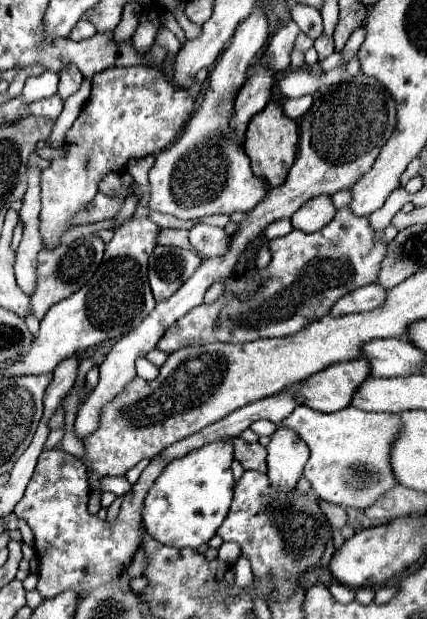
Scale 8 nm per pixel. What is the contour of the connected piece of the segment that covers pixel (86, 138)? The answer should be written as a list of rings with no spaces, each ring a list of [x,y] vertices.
[[[114,67],[96,73],[90,99],[64,135],[62,145],[48,141],[50,147],[62,149],[62,155],[50,159],[50,167],[40,175],[42,245],[56,249],[62,235],[78,225],[74,217],[90,205],[98,183],[110,171],[122,173],[132,157],[148,157],[172,145],[192,113],[192,95],[170,83],[158,67]]]

